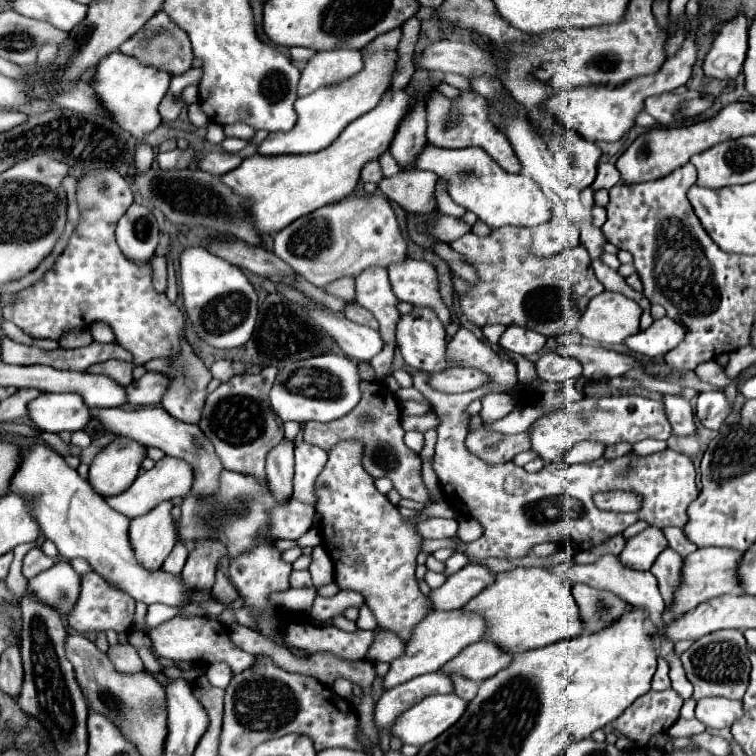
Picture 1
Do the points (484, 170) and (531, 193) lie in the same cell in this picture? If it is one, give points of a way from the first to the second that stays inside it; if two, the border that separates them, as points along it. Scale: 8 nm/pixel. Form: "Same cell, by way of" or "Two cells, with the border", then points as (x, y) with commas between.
Same cell, by way of (492, 164), (522, 194)

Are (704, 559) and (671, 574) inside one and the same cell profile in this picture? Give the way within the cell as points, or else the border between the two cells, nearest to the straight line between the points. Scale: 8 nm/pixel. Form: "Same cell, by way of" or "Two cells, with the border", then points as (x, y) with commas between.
Two cells, with the border (668, 606), (669, 604), (674, 603), (678, 587), (681, 587), (682, 565), (684, 563), (684, 560)

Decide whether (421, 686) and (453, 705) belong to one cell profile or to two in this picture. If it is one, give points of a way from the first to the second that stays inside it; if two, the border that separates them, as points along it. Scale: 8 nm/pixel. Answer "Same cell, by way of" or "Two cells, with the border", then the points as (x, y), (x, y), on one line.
Two cells, with the border (389, 731), (395, 720), (403, 712), (415, 706), (421, 700), (429, 696), (454, 693)

